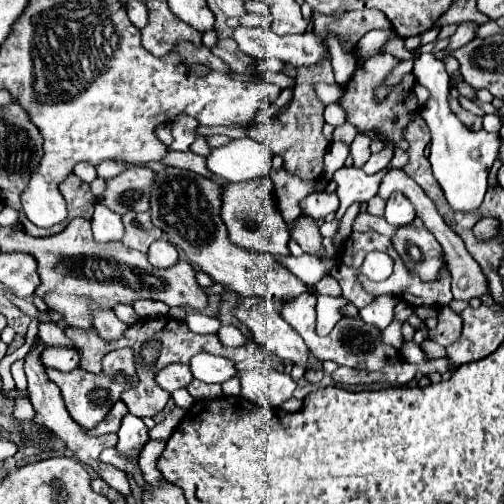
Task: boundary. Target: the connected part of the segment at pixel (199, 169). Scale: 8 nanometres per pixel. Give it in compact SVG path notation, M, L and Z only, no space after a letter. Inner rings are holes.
M168 151L168 157L164 161L166 165L172 165L172 167L180 167L180 169L188 169L188 171L194 171L198 175L204 175L204 177L212 177L208 171L206 171L206 163L204 163L204 157L196 155L196 153L178 153L178 151Z

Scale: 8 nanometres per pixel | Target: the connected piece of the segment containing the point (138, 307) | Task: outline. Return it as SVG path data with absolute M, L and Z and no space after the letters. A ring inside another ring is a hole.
M134 301L132 303L134 311L138 313L140 319L148 319L148 317L162 317L162 315L168 315L168 309L164 307L164 303L158 303L158 301Z

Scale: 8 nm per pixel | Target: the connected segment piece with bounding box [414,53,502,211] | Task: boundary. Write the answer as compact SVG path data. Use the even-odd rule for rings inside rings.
M420 53L414 61L414 77L420 85L430 89L432 99L424 105L422 117L432 133L432 145L430 145L430 163L436 181L440 183L450 207L454 211L474 211L484 201L488 173L494 163L494 157L500 153L500 129L494 133L488 131L470 131L466 129L458 117L448 107L448 73L444 69L444 63L438 61L432 53Z

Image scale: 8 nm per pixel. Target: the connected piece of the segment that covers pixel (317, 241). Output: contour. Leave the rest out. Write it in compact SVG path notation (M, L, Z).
M302 217L298 223L292 225L292 233L296 233L296 241L308 255L324 257L324 247L322 247L322 235L318 231L318 225L312 217Z

